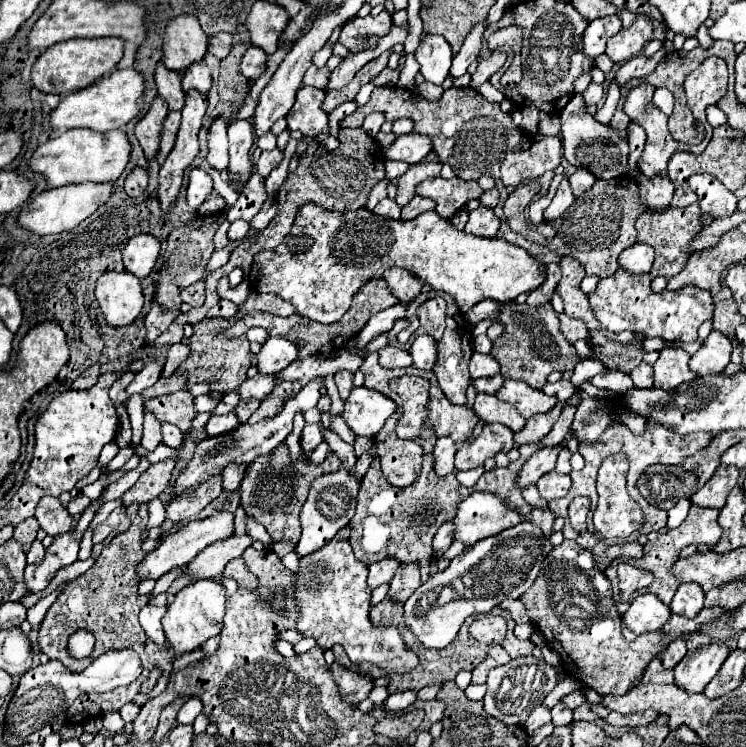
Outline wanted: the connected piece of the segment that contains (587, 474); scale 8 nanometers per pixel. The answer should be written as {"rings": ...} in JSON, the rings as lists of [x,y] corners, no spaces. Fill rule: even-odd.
{"rings":[[[646,420],[646,432],[642,432],[640,436],[636,436],[636,434],[632,434],[626,426],[622,426],[622,424],[612,424],[610,428],[606,428],[606,432],[604,432],[594,444],[590,444],[590,442],[580,442],[578,452],[584,456],[586,466],[584,466],[584,470],[580,470],[580,472],[570,472],[570,476],[572,476],[572,486],[570,486],[568,494],[566,494],[564,498],[560,498],[560,500],[548,502],[548,506],[550,506],[550,510],[552,510],[556,516],[562,516],[562,518],[568,520],[568,506],[570,506],[570,500],[576,498],[576,496],[586,496],[586,498],[590,498],[592,508],[590,508],[590,513],[587,517],[587,529],[590,530],[592,534],[596,534],[592,522],[592,510],[594,510],[596,500],[598,500],[598,496],[596,496],[596,474],[598,474],[598,468],[600,468],[600,464],[602,464],[602,460],[604,460],[606,456],[624,452],[624,454],[628,456],[629,461],[629,471],[627,475],[628,492],[630,496],[640,504],[640,508],[644,510],[644,518],[646,518],[646,524],[644,524],[644,528],[642,528],[640,532],[634,532],[621,541],[621,543],[633,542],[640,535],[647,535],[648,532],[652,532],[652,530],[660,530],[662,526],[666,526],[666,520],[668,520],[668,512],[666,512],[666,510],[660,510],[660,508],[648,504],[642,495],[638,494],[638,490],[636,490],[636,486],[634,486],[636,480],[638,480],[638,476],[648,468],[648,464],[682,464],[682,462],[684,462],[684,452],[682,452],[682,450],[686,450],[686,458],[688,458],[688,456],[692,456],[694,452],[700,452],[700,448],[706,448],[714,436],[716,436],[716,434],[712,434],[712,432],[678,434],[678,432],[674,432],[672,428],[666,428],[666,426],[662,426],[662,424],[654,422],[654,420]]]}

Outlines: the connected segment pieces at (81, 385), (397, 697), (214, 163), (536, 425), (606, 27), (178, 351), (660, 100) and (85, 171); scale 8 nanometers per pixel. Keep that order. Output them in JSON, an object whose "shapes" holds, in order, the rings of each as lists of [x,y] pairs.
{"shapes":[[[[94,364],[94,366],[90,366],[86,372],[82,372],[82,374],[72,382],[72,388],[74,388],[74,390],[88,390],[88,388],[92,388],[92,386],[98,382],[98,376],[100,376],[100,366]]],[[[406,690],[406,692],[396,692],[396,694],[390,694],[388,700],[384,702],[388,710],[392,712],[402,712],[406,710],[408,706],[412,706],[416,702],[416,692],[412,690]]],[[[214,120],[210,132],[208,132],[208,164],[216,170],[226,170],[228,166],[228,138],[226,138],[226,126],[222,120]]],[[[556,404],[550,412],[532,416],[530,420],[526,420],[526,426],[514,434],[514,442],[516,444],[528,444],[528,442],[542,440],[542,436],[546,436],[552,430],[552,426],[558,420],[560,412],[562,412],[562,406]]],[[[606,16],[590,22],[584,32],[584,54],[592,58],[604,54],[606,38],[612,38],[620,30],[622,30],[622,22],[618,16]]],[[[184,342],[180,344],[172,344],[170,350],[168,350],[168,356],[166,356],[166,364],[164,364],[164,372],[162,376],[170,376],[176,372],[176,368],[190,356],[190,348],[186,348]]],[[[656,88],[656,92],[654,92],[654,106],[656,108],[660,108],[664,114],[672,114],[672,106],[674,106],[674,98],[672,98],[672,94],[666,90],[666,88]]],[[[76,128],[40,144],[30,160],[30,168],[44,174],[50,188],[78,182],[116,182],[130,160],[130,152],[132,146],[124,130],[94,132],[88,128]]]]}

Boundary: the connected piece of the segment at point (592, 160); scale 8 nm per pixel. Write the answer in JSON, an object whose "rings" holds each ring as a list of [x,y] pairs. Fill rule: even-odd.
{"rings":[[[576,94],[568,106],[560,112],[560,122],[562,122],[562,146],[564,146],[564,156],[566,160],[576,166],[576,168],[586,168],[590,170],[596,178],[602,180],[614,180],[618,176],[626,176],[628,170],[628,138],[626,132],[618,132],[612,126],[604,126],[596,122],[588,112],[586,104],[582,100],[582,94]]]}

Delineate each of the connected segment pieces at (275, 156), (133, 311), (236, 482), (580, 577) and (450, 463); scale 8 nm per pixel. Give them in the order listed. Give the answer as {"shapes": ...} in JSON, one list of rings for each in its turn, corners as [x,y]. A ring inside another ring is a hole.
{"shapes":[[[[274,148],[274,150],[270,150],[270,152],[262,152],[262,156],[260,156],[260,160],[258,160],[258,166],[256,166],[256,172],[260,174],[260,176],[268,176],[280,162],[282,162],[282,152],[280,152],[280,148]]],[[[106,272],[96,282],[96,300],[110,326],[128,326],[142,312],[142,284],[130,272]]],[[[228,464],[222,472],[222,486],[224,490],[232,492],[232,490],[238,490],[242,478],[244,478],[244,472],[246,472],[246,464]]],[[[564,540],[550,552],[530,592],[520,600],[528,610],[532,626],[544,634],[548,648],[560,654],[564,674],[580,680],[598,694],[626,694],[630,682],[640,678],[650,660],[666,648],[660,632],[642,634],[634,642],[624,640],[610,580],[598,570],[594,556],[574,540]]],[[[448,436],[436,440],[432,456],[434,456],[434,470],[438,476],[454,472],[454,454],[456,454],[456,444]]]]}

